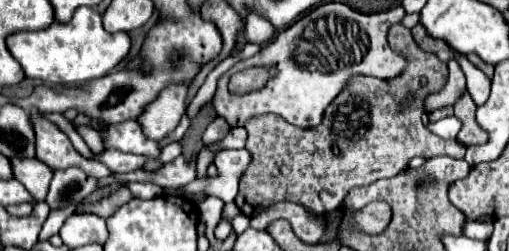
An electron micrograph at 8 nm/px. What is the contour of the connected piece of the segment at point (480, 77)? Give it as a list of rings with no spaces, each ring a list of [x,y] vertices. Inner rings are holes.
[[[451,47],[450,49],[454,51],[454,59],[460,63],[462,71],[466,75],[468,93],[472,95],[472,99],[476,101],[476,105],[484,105],[488,101],[488,95],[490,95],[490,79],[480,69],[476,69],[464,55],[458,53]]]

